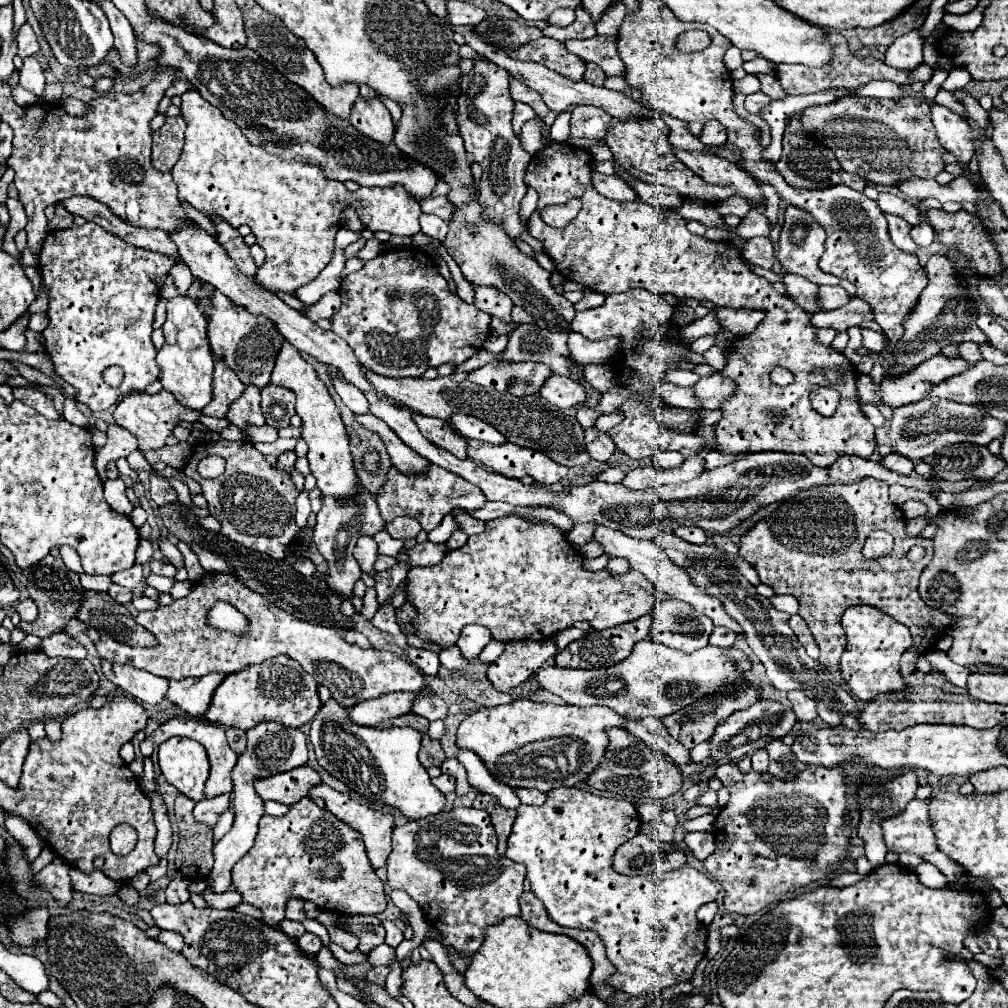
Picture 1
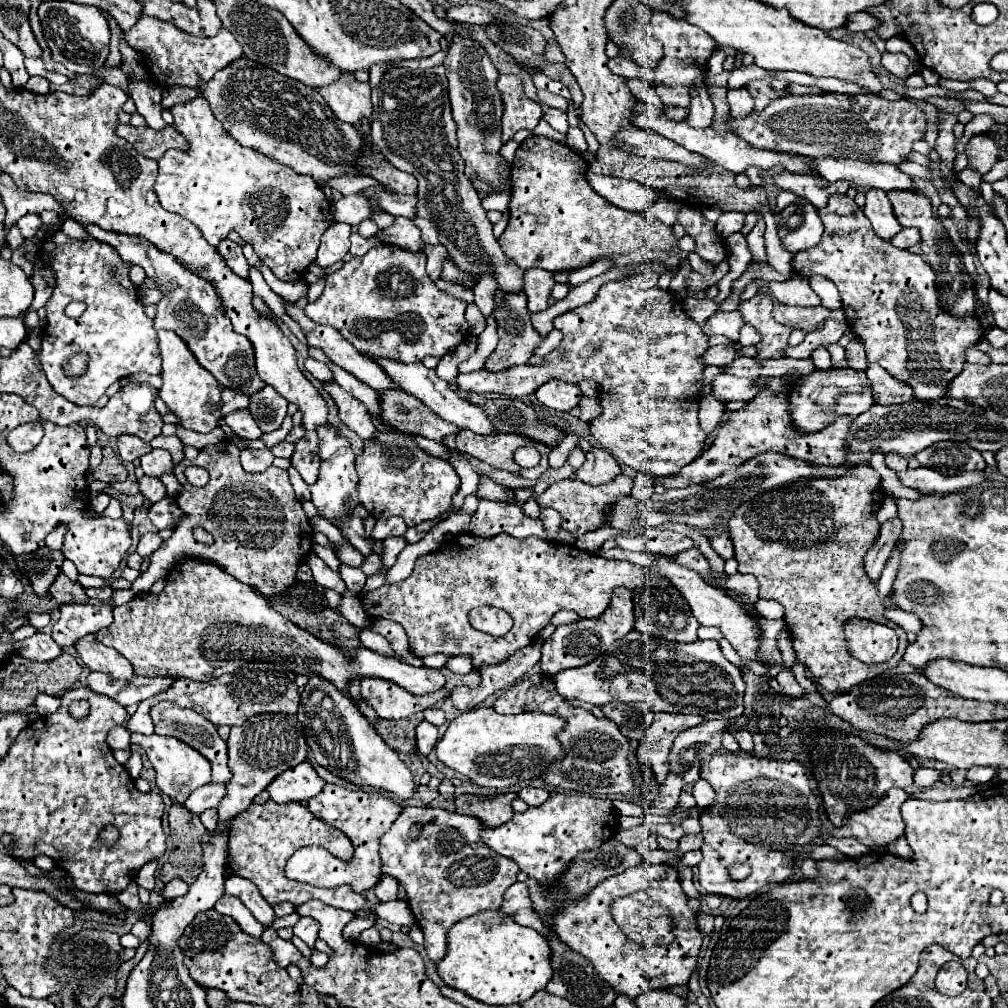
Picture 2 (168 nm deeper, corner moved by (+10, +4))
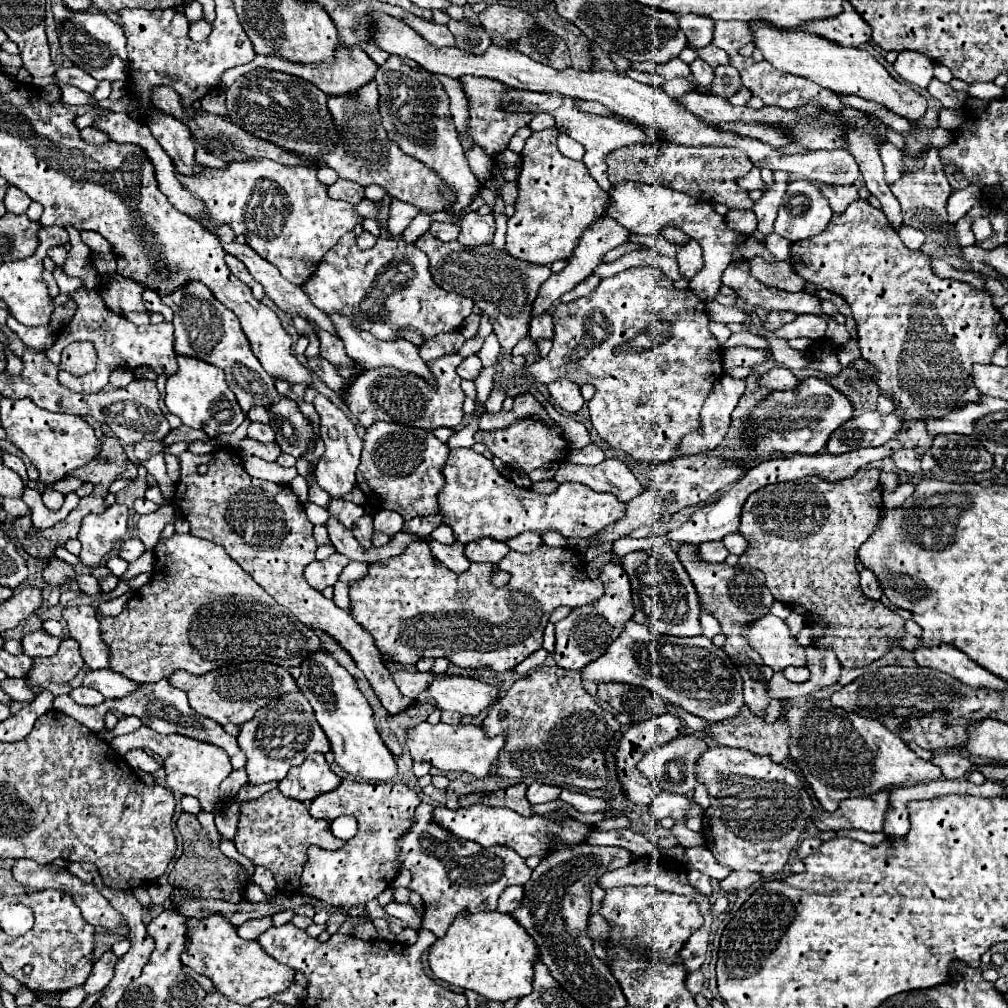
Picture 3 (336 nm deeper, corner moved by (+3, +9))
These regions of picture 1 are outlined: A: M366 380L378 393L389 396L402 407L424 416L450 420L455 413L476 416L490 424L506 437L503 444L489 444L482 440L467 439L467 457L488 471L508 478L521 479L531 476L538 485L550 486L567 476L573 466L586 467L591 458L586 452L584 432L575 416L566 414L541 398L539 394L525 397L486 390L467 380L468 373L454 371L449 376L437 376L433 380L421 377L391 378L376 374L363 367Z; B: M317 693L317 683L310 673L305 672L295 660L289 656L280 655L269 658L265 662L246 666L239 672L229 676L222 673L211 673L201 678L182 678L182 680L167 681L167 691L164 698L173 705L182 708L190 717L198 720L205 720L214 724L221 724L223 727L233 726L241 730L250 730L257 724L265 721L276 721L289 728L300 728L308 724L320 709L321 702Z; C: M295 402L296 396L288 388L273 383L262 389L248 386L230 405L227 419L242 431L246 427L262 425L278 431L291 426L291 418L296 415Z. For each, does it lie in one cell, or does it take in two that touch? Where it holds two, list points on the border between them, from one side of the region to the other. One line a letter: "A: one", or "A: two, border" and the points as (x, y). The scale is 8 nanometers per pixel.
A: two, border (507, 441), (541, 451), (568, 468)
B: two, border (225, 676), (213, 690), (204, 713), (195, 717)
C: two, border (261, 389), (260, 410), (265, 424)

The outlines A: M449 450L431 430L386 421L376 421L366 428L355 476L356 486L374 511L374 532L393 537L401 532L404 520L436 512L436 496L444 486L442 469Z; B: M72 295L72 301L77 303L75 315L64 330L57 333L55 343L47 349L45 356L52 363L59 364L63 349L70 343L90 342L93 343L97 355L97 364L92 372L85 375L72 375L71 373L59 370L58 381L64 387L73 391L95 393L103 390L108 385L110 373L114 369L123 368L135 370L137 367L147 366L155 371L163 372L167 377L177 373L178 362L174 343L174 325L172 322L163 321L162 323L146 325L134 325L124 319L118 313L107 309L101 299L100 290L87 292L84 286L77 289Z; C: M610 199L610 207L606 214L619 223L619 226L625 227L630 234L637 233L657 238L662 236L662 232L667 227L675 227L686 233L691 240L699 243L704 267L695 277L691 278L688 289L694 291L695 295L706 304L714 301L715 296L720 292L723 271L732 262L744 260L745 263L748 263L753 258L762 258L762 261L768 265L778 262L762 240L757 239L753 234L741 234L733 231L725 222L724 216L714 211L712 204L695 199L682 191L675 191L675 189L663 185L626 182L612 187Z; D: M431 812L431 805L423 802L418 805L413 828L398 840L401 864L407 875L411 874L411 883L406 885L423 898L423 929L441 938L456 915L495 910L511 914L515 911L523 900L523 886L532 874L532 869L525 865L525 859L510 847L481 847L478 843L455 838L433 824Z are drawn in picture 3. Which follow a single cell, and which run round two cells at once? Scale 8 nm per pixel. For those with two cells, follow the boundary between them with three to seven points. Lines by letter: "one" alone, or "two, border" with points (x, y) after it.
A: two, border (374, 512), (377, 509), (387, 508), (394, 510), (403, 520)
B: one
C: one
D: two, border (522, 886), (519, 884), (510, 885), (498, 897), (496, 910)

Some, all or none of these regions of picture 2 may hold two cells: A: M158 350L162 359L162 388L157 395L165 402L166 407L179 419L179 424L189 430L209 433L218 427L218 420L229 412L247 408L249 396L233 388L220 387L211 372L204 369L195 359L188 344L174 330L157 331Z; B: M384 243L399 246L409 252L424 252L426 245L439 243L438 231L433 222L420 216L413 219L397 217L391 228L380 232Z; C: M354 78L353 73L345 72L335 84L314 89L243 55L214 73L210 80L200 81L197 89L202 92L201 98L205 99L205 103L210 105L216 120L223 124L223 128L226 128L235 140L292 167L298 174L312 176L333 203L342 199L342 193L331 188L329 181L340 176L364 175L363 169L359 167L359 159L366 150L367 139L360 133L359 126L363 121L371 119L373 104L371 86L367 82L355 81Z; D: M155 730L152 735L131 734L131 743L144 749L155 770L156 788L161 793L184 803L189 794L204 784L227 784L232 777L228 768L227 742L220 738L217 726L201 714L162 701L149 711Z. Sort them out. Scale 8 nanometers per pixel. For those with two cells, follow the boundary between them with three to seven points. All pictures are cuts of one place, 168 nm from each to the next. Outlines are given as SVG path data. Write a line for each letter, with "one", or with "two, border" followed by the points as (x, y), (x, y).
A: two, border (221, 387), (219, 412), (222, 416)
B: two, border (413, 219), (412, 222), (419, 229), (420, 237), (425, 245)
C: two, border (317, 89), (316, 91), (335, 115), (343, 121), (358, 127)
D: two, border (154, 733), (177, 737), (191, 745), (209, 763), (211, 782)

